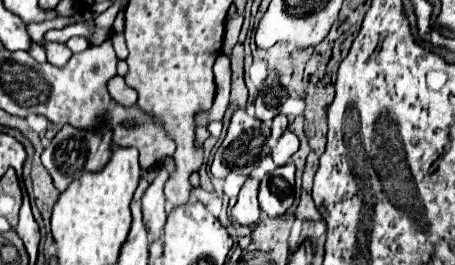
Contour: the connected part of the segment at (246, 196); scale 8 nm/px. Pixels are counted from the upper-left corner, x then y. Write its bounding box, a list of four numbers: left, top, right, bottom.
[232,178,260,226]

